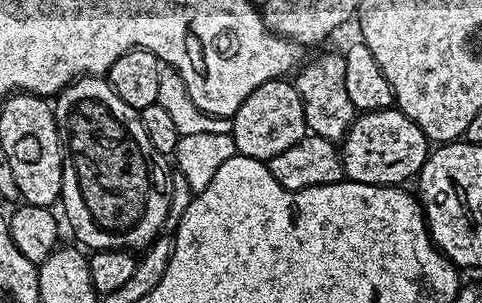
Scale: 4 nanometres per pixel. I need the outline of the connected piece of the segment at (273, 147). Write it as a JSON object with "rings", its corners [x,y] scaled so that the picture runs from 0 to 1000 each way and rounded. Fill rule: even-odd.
{"rings":[[[591,257],[556,264],[546,271],[546,284],[537,284],[537,297],[521,297],[521,310],[512,310],[512,323],[479,393],[483,399],[479,446],[494,505],[531,528],[556,535],[571,521],[571,508],[587,508],[587,495],[612,482],[612,469],[620,469],[637,446],[629,337],[616,307],[614,274]]]}

